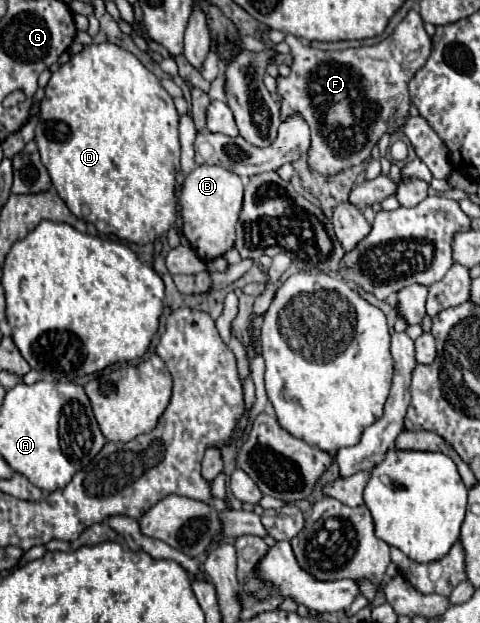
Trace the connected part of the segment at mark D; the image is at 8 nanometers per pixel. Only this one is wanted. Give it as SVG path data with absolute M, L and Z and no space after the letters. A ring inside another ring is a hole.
M110 42L90 44L82 52L74 54L58 70L54 70L52 78L46 86L46 96L44 96L42 106L40 106L40 120L36 124L36 144L38 144L40 156L42 156L42 164L48 168L50 180L52 180L58 196L66 202L66 206L70 208L70 212L76 218L80 218L88 224L94 224L102 234L114 234L116 238L128 240L134 244L148 244L160 236L164 236L168 232L168 228L176 222L176 198L174 198L176 180L174 180L174 176L176 176L176 168L180 168L178 112L174 108L170 94L160 86L160 80L148 68L144 68L134 54L130 54L130 52L118 48L116 44L110 44Z

